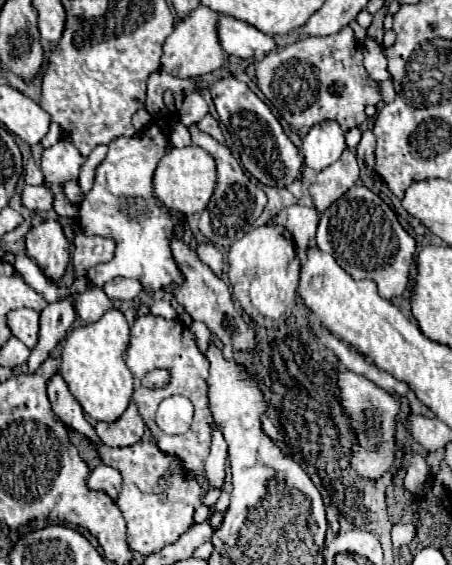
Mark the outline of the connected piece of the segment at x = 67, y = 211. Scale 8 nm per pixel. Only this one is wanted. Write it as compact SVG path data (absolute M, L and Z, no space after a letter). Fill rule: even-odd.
M45 182L45 186L50 189L55 198L55 203L53 205L54 211L58 214L60 218L70 218L73 220L79 220L79 210L77 207L72 207L66 198L62 187L56 184L51 184Z

